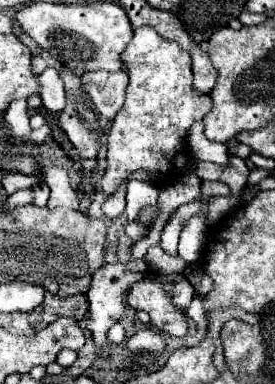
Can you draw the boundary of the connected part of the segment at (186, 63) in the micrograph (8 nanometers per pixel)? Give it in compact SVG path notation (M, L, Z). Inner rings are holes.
M152 27L134 31L132 41L122 53L122 61L130 75L130 85L124 107L114 117L106 141L108 167L102 177L102 193L106 197L112 197L118 185L138 169L158 173L156 183L184 175L190 165L190 149L186 145L188 129L212 109L212 99L196 93L192 85L190 55L184 53L178 43L162 39Z

